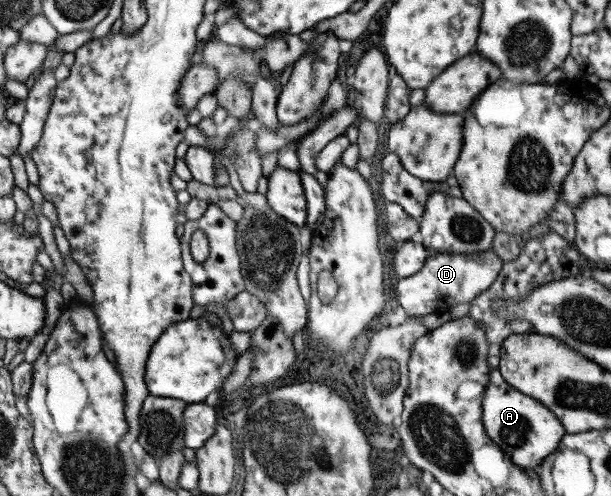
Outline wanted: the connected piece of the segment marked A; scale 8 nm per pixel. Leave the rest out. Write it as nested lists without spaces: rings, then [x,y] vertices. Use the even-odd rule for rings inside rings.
[[[497,368],[490,369],[489,382],[481,399],[481,420],[491,442],[521,468],[536,469],[548,454],[556,450],[565,433],[553,412],[507,384]]]

